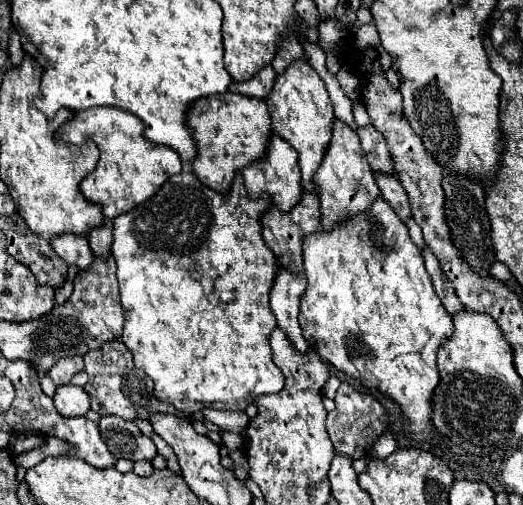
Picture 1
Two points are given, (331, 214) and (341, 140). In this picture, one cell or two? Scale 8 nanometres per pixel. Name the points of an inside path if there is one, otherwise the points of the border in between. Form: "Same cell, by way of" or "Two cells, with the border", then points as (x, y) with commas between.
Same cell, by way of (327, 198), (327, 168)

